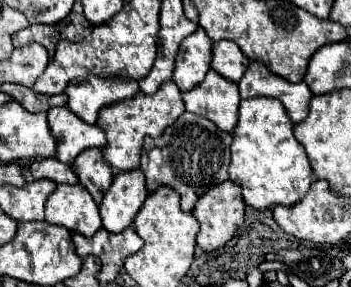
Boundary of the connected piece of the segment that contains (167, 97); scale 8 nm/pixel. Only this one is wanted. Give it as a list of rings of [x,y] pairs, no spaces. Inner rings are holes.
[[[166,81],[154,95],[146,95],[140,91],[134,99],[126,99],[102,109],[96,125],[106,133],[106,147],[102,149],[102,155],[114,171],[132,171],[140,167],[144,137],[160,137],[164,129],[184,113],[184,103],[180,95],[182,93],[174,85],[174,81]]]

